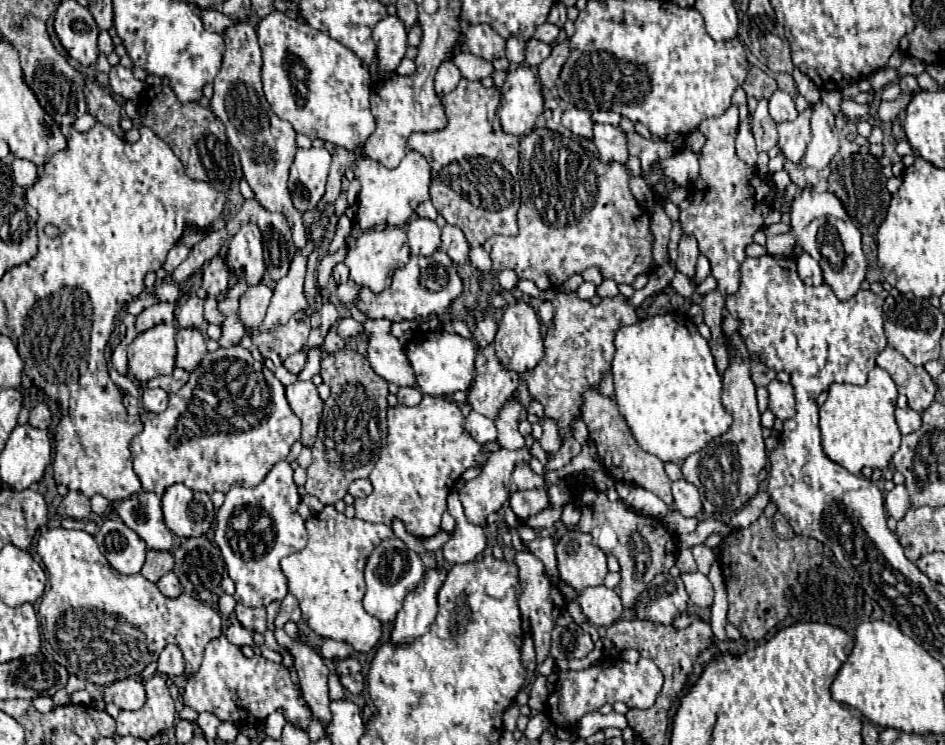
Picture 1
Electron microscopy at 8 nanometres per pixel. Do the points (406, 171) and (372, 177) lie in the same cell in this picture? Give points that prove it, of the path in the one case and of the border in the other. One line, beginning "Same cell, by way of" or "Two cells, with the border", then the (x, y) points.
Same cell, by way of (389, 177)

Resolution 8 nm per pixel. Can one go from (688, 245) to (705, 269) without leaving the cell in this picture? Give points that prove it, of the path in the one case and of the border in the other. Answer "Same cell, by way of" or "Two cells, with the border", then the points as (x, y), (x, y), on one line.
Two cells, with the border (692, 279), (694, 279), (696, 274), (696, 265), (700, 253)

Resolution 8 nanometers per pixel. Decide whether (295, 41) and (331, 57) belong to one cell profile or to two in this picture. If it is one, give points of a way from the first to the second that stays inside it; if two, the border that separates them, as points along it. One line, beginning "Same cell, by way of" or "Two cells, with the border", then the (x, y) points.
Same cell, by way of (313, 52)

